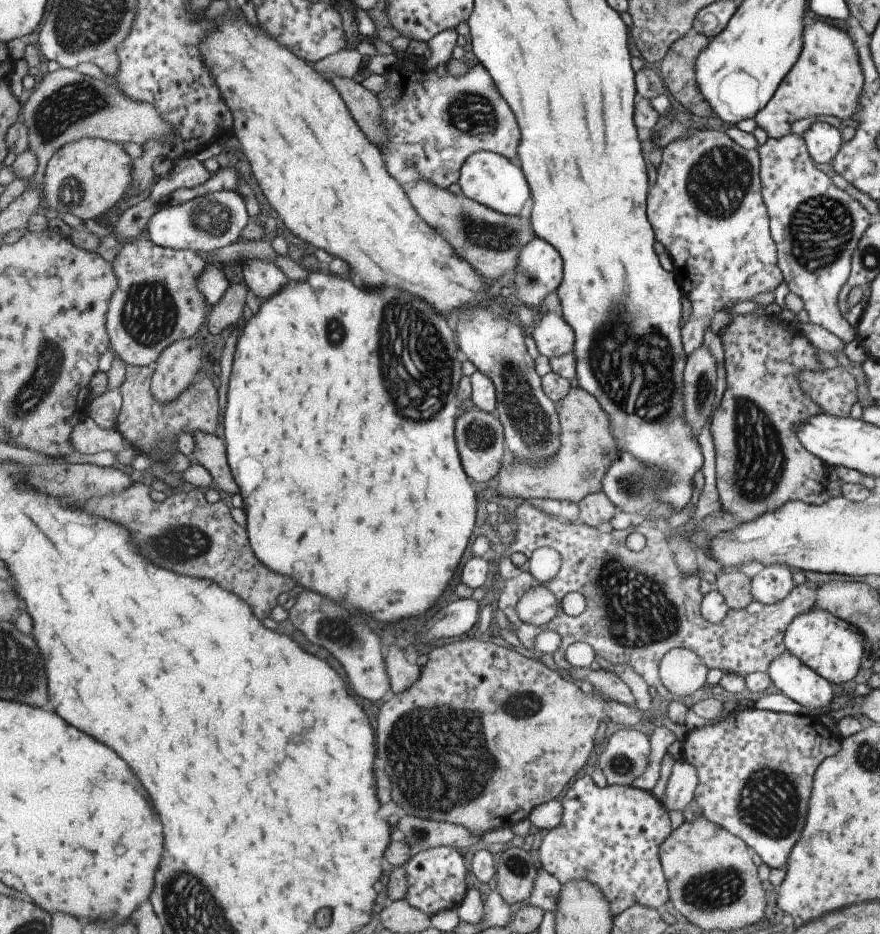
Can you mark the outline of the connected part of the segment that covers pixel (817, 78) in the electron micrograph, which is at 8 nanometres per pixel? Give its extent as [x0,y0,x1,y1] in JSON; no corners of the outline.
[754,20,863,139]

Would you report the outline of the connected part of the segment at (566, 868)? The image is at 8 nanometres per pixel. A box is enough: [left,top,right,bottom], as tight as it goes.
[534,774,672,917]

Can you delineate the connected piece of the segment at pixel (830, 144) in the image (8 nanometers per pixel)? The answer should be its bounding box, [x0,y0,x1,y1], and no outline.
[802,119,842,164]

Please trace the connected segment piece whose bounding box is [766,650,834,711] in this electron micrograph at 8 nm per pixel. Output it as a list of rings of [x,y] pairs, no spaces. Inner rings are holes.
[[[787,650],[769,663],[766,673],[779,692],[807,710],[825,709],[834,698],[832,684]]]

